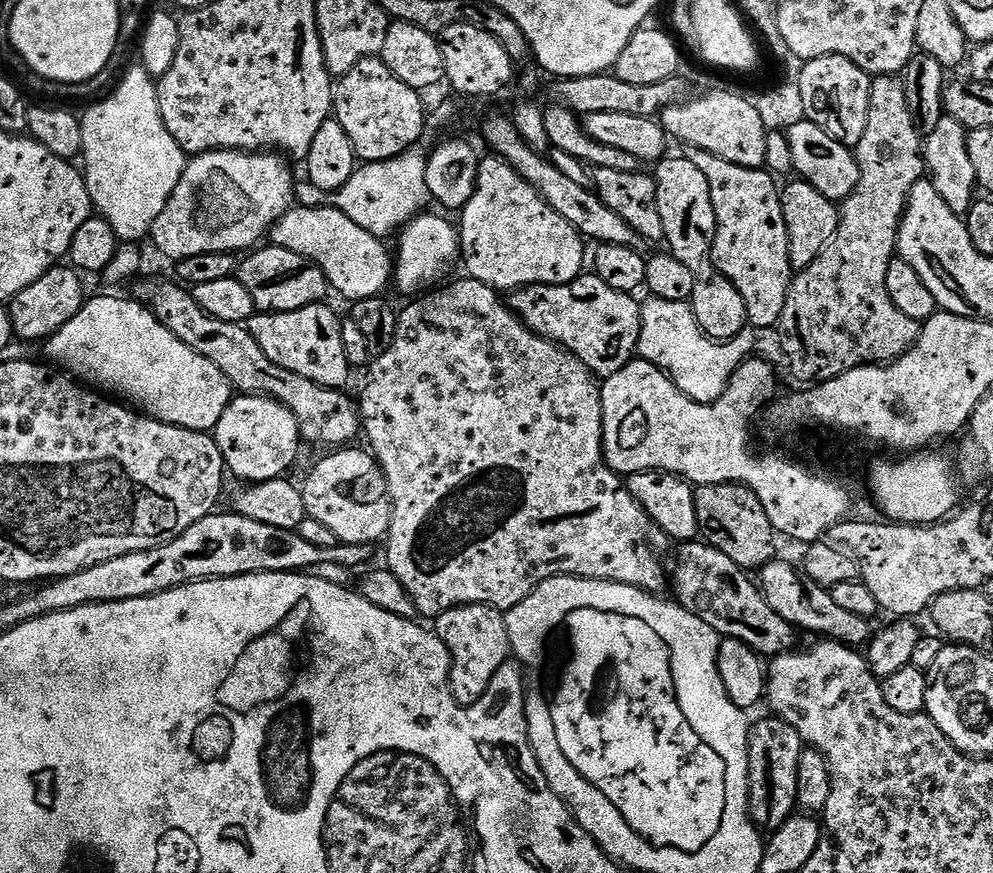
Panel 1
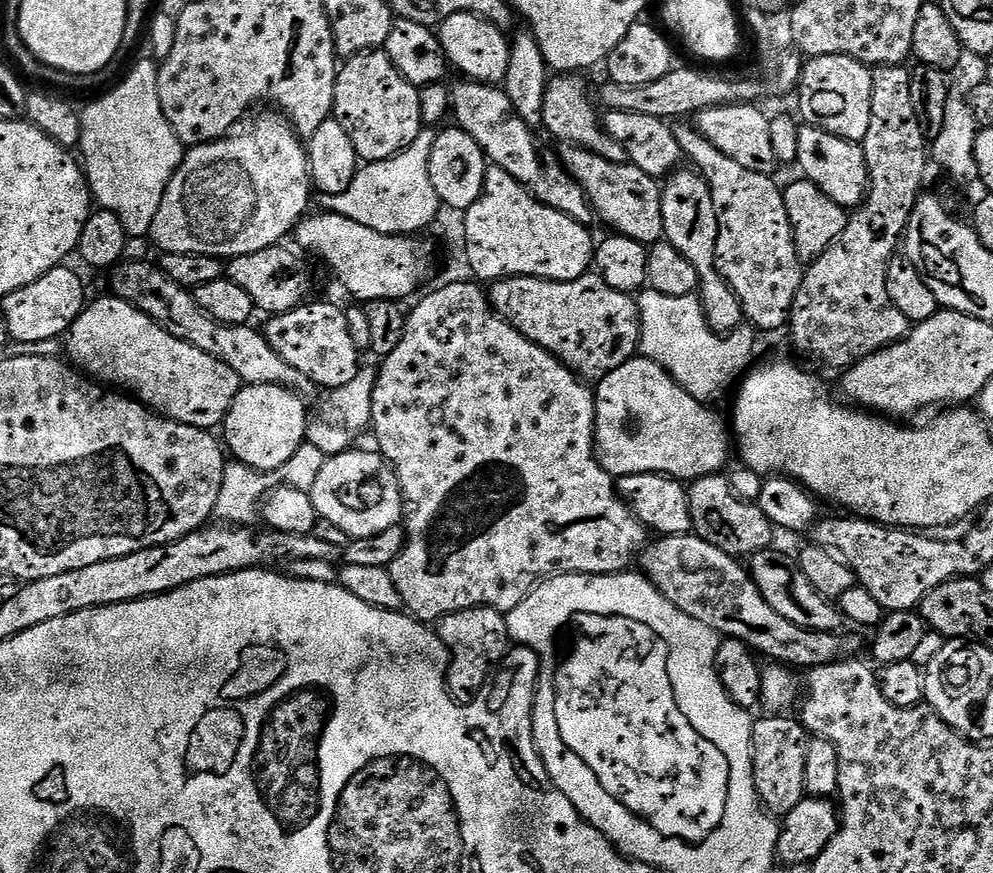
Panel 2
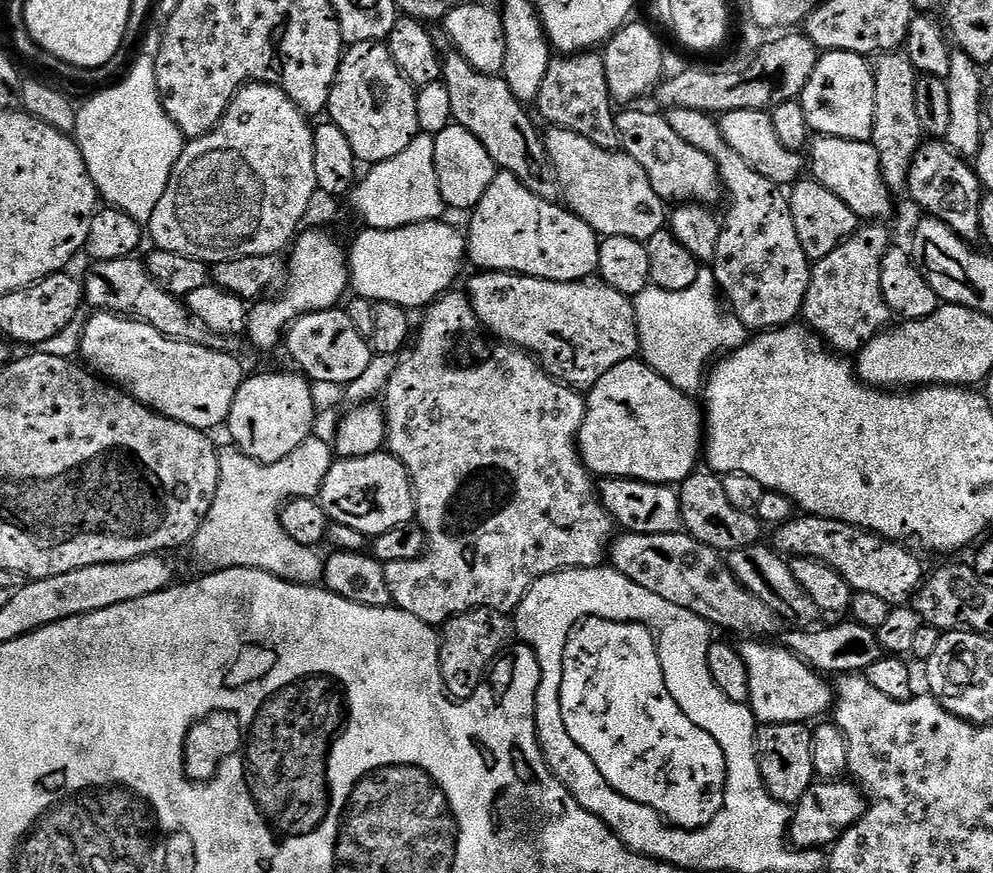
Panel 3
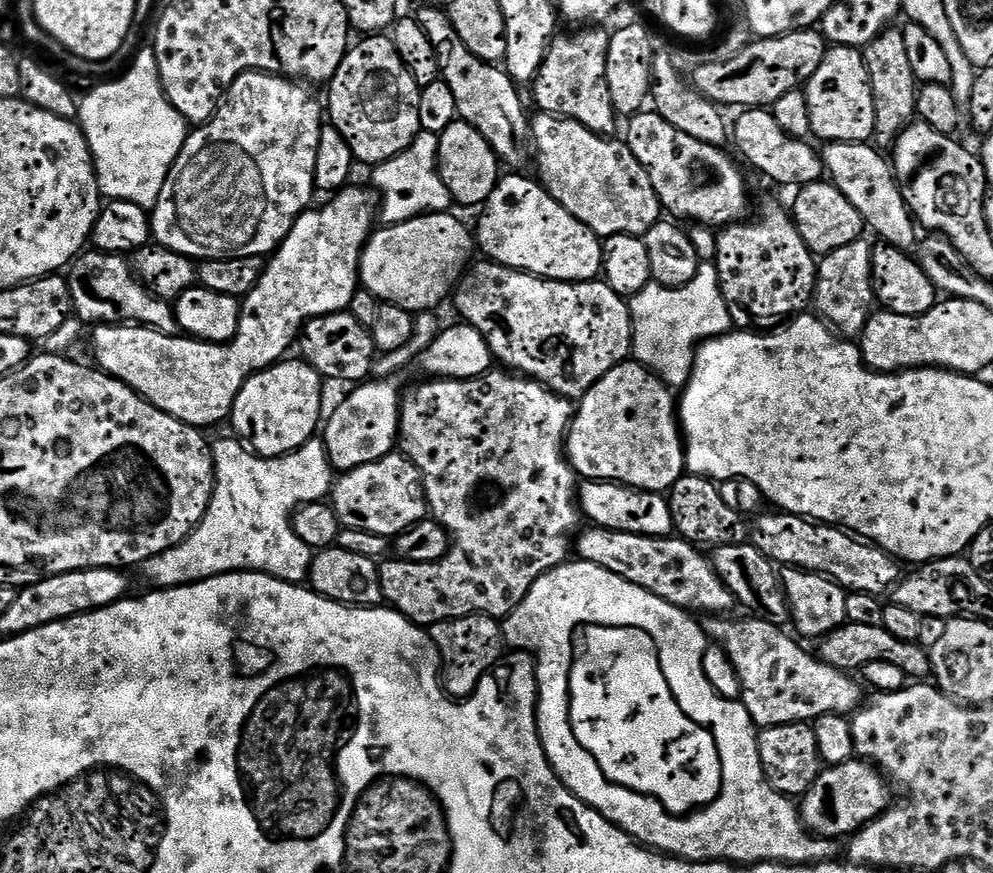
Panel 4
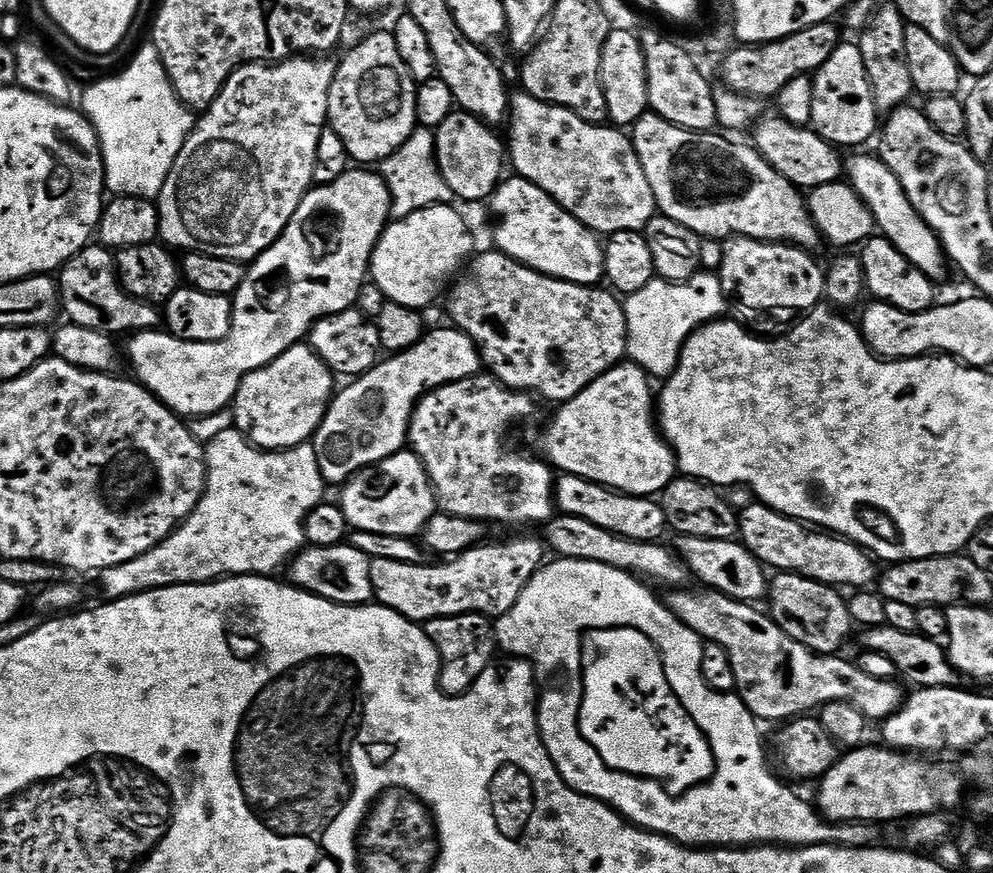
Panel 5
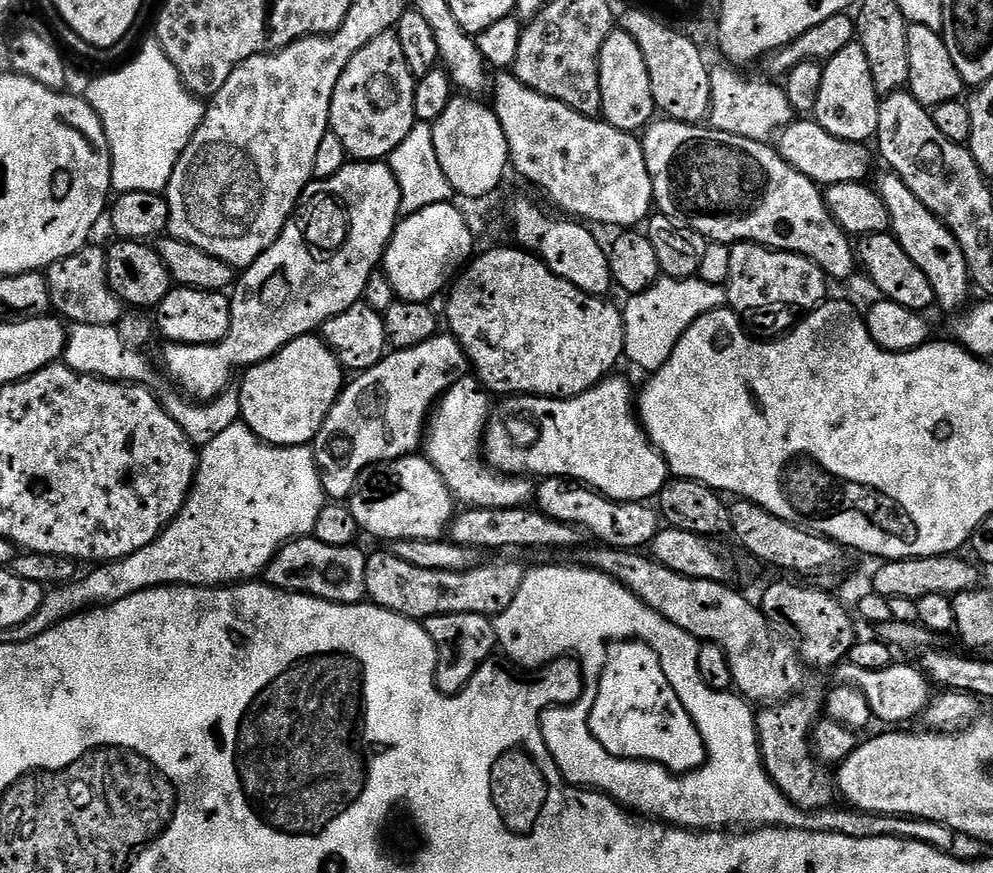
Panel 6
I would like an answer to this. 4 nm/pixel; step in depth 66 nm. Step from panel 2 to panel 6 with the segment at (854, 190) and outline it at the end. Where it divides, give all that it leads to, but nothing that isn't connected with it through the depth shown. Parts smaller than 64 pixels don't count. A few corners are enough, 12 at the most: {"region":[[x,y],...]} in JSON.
{"region":[[894,174],[878,183],[891,235],[944,308],[967,300],[956,239]]}

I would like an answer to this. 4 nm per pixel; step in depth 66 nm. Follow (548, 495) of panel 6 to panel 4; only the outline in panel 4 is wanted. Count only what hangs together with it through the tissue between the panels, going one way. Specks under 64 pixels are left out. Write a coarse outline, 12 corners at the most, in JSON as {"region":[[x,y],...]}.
{"region":[[584,480],[580,511],[598,528],[672,536],[667,495]]}

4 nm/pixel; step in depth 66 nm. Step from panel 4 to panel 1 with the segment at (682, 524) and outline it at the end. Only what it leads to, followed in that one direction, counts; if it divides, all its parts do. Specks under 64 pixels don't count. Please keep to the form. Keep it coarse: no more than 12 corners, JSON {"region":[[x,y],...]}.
{"region":[[702,484],[703,543],[759,570],[778,533],[746,484]]}

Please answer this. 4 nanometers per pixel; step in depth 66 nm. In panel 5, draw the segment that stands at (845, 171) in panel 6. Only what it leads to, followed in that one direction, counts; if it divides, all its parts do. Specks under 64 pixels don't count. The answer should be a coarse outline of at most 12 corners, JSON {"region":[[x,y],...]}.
{"region":[[779,114],[755,125],[754,147],[801,190],[834,184],[837,145]]}

